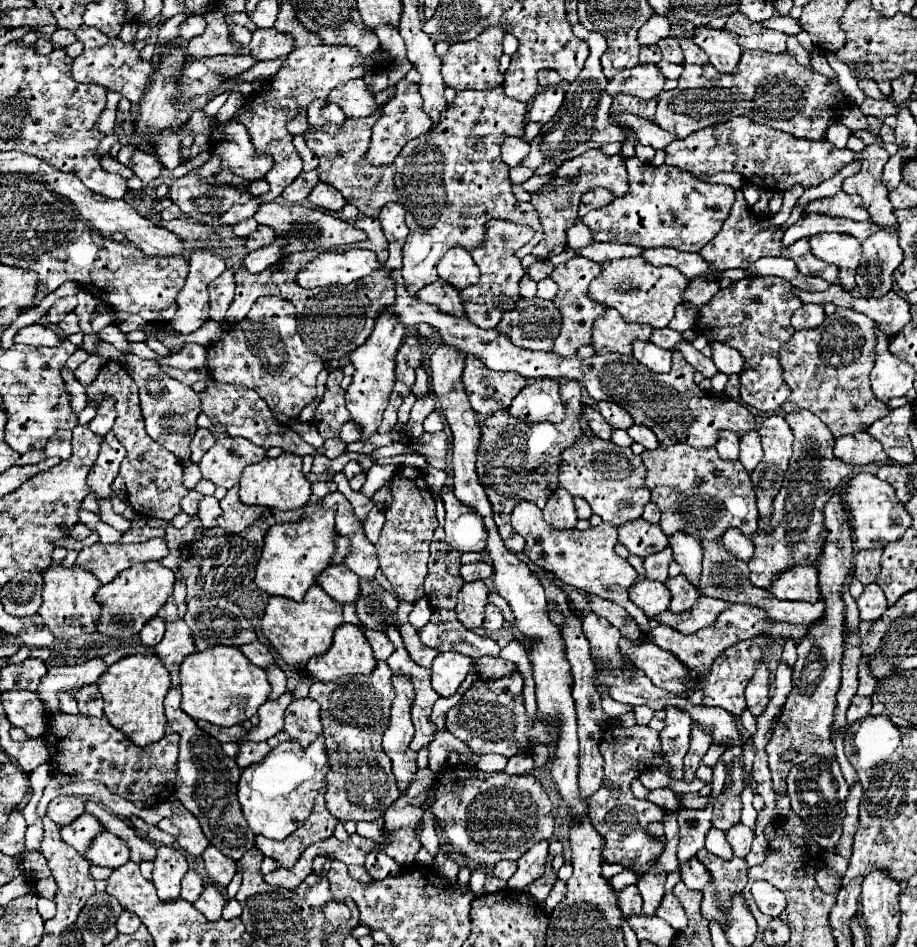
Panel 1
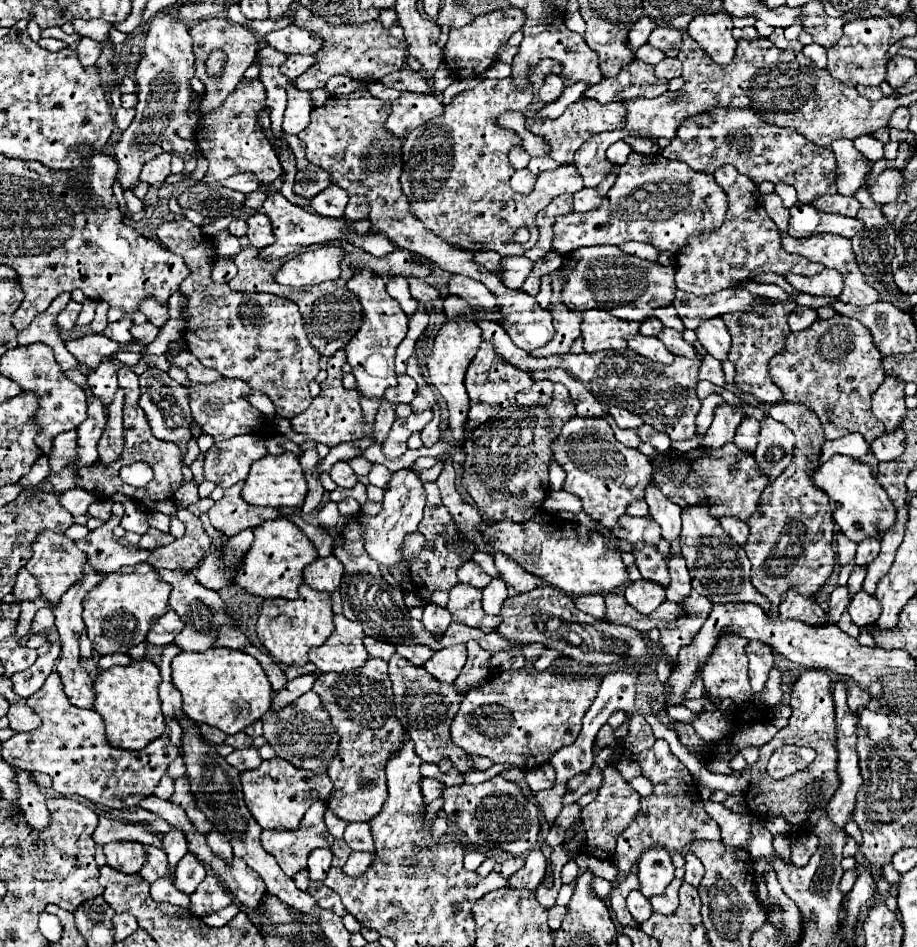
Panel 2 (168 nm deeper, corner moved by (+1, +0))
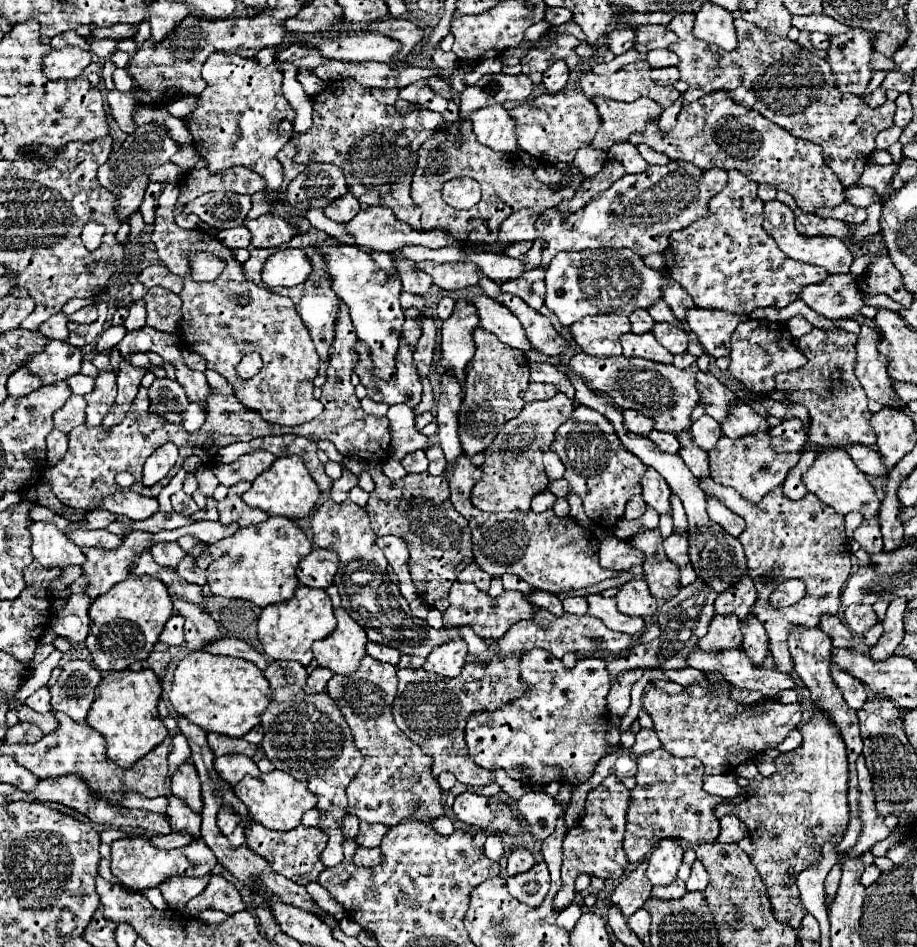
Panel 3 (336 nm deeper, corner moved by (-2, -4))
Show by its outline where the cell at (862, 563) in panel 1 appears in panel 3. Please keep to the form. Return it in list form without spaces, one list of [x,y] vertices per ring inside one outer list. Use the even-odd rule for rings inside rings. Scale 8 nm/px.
[[[863,522],[859,530],[855,530],[853,536],[861,548],[867,550],[869,556],[883,552],[883,542],[881,542],[881,532],[879,532],[879,522]]]

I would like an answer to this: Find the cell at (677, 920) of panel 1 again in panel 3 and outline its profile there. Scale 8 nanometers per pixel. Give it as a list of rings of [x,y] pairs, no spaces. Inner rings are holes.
[[[679,878],[675,882],[671,882],[669,886],[659,886],[659,888],[655,886],[653,888],[653,896],[659,900],[679,900],[679,898],[683,898],[685,892],[687,892],[685,882]]]

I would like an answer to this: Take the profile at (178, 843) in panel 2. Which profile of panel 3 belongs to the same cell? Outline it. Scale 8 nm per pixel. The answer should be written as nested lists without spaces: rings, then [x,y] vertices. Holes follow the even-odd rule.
[[[169,796],[169,808],[167,808],[167,816],[169,816],[169,824],[173,832],[185,832],[193,838],[199,838],[199,826],[201,826],[201,816],[195,814],[193,810],[189,810],[187,806],[183,806],[183,802],[179,802],[179,798]]]

